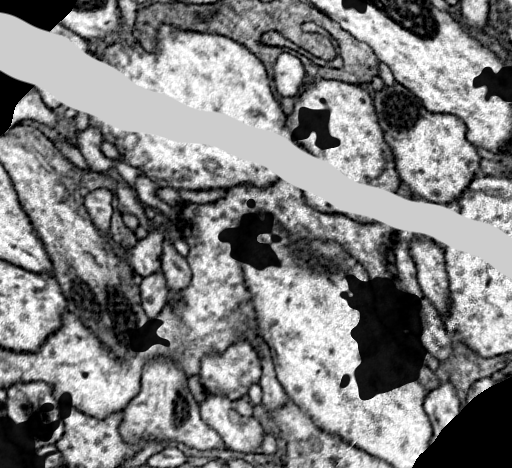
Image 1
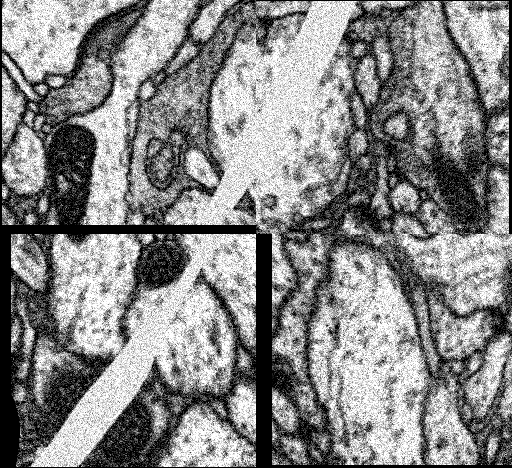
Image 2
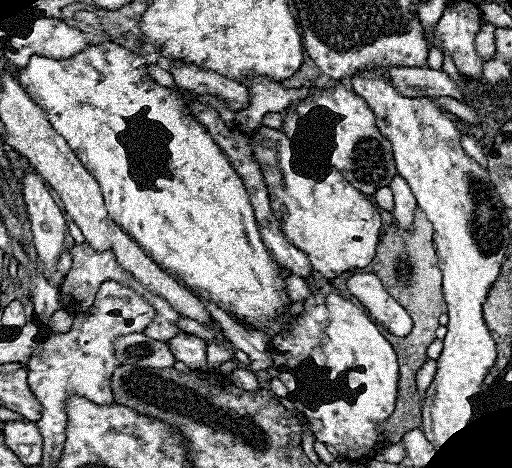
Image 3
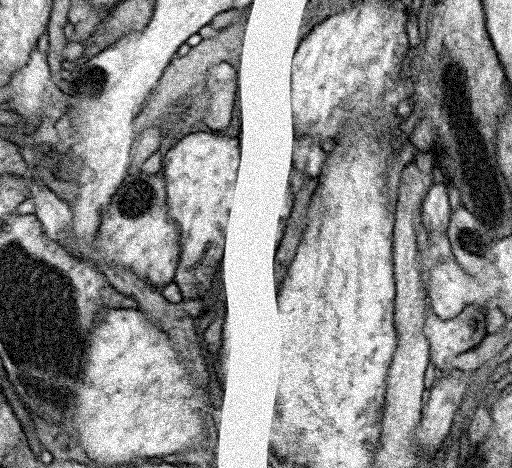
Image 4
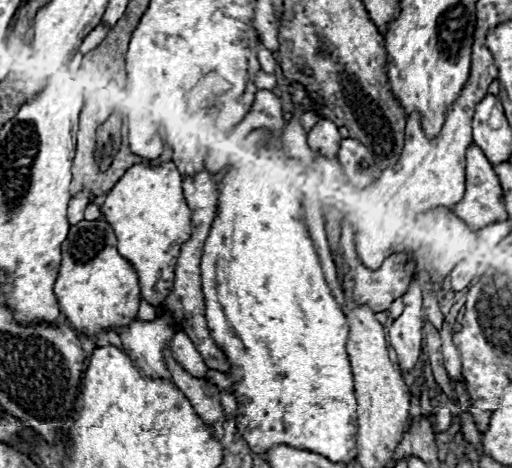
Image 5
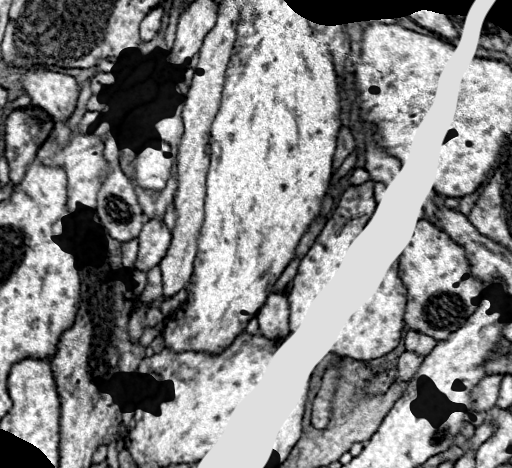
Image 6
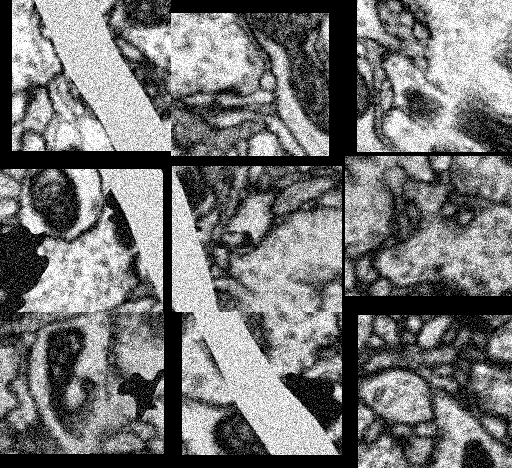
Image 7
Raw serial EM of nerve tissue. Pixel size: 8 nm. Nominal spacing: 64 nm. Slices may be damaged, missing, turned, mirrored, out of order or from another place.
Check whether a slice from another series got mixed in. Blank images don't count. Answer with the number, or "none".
7

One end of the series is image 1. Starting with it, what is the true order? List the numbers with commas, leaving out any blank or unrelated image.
1, 2, 5, 3, 4, 6

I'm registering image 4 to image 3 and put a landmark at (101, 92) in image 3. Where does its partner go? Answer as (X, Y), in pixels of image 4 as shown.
(312, 422)

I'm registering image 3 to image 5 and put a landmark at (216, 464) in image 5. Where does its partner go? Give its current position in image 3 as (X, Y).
(149, 19)

